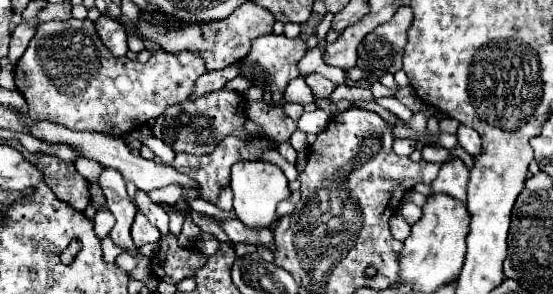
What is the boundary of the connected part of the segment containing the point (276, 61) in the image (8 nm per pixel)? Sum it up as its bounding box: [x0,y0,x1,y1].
[239,34,307,92]

